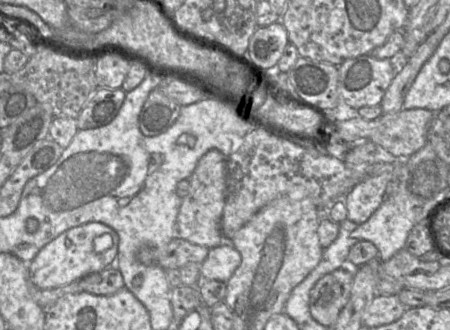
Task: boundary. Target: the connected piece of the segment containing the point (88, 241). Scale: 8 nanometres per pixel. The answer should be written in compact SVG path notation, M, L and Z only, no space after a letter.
M89 222L73 227L45 245L28 263L30 280L39 289L54 289L79 281L85 276L114 265L118 245L117 233L103 223Z

